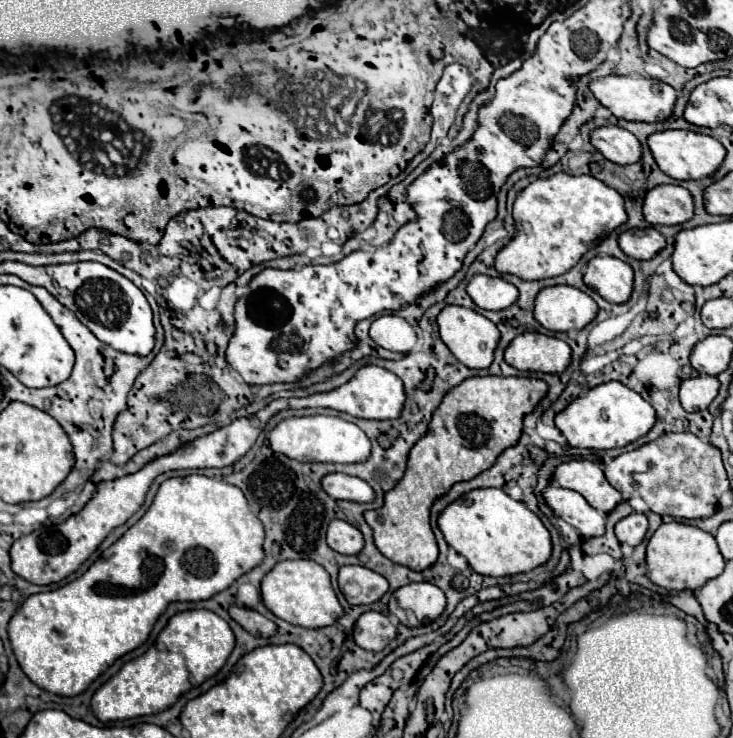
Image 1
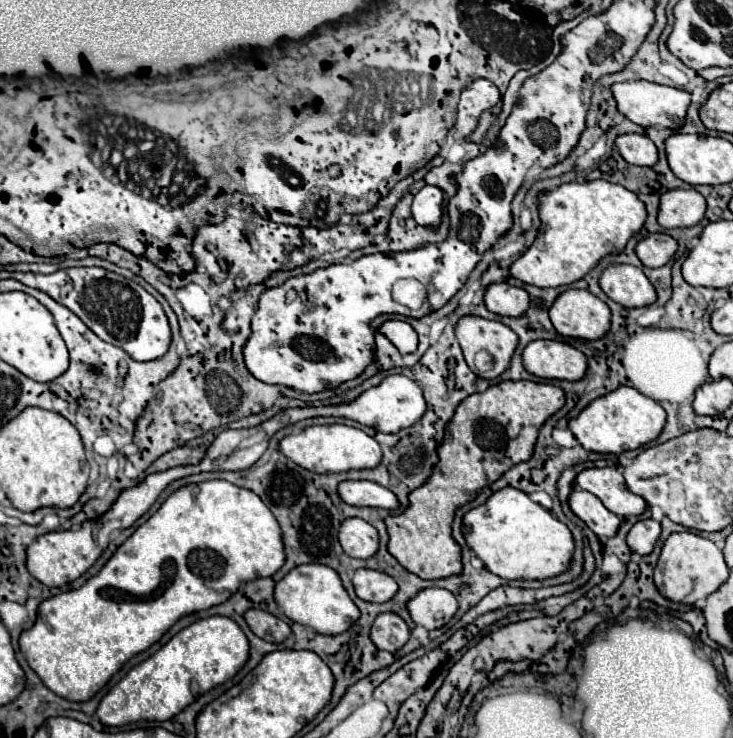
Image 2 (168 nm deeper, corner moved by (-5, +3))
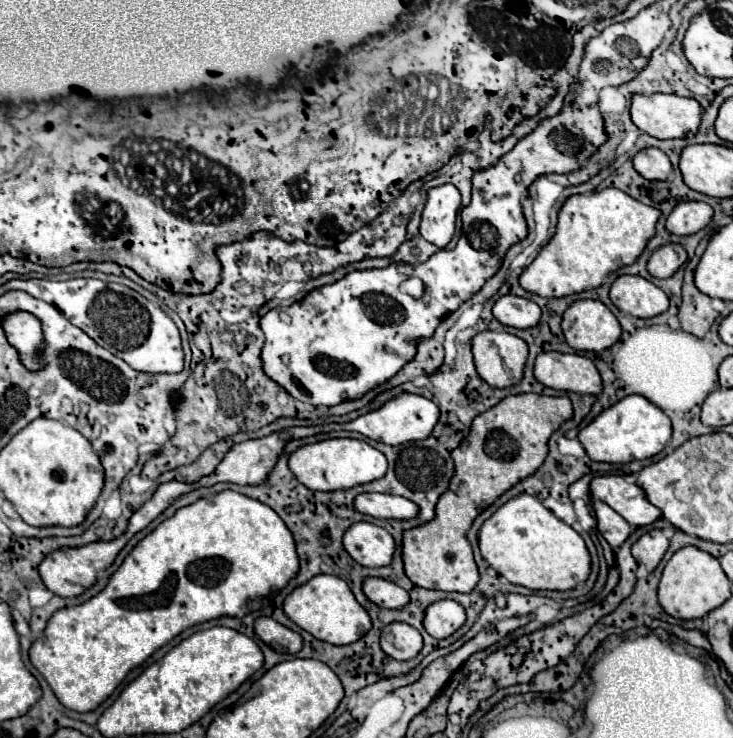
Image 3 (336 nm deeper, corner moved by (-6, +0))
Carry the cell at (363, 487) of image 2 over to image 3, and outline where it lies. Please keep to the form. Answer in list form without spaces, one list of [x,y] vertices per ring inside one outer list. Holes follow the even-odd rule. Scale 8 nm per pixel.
[[[365,492],[355,496],[353,500],[355,510],[373,518],[393,518],[393,520],[409,520],[417,516],[417,506],[411,500],[405,500],[403,496],[395,494],[377,494],[377,492]]]

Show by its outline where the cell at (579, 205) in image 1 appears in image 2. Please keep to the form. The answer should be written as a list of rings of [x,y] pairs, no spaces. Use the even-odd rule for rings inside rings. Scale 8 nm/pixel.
[[[608,181],[566,183],[540,195],[542,227],[532,247],[512,267],[512,277],[536,287],[560,287],[582,279],[602,257],[622,253],[628,239],[646,223],[644,203],[622,185]]]

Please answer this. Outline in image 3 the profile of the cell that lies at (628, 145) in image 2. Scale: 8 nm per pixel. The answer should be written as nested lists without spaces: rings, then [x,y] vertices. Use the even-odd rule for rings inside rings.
[[[643,148],[633,156],[633,166],[647,180],[665,180],[671,172],[671,162],[659,148]]]

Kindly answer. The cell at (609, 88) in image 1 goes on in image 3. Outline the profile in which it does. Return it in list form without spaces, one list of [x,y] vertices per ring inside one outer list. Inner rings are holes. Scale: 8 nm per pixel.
[[[655,92],[651,96],[647,94],[633,94],[631,96],[631,120],[633,124],[643,130],[649,136],[655,138],[685,138],[693,136],[701,122],[701,106],[693,98],[683,98],[677,94],[661,94]]]

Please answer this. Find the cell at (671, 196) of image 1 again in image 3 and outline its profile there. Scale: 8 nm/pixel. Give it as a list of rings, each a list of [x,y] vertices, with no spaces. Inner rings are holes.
[[[679,202],[667,216],[667,230],[677,236],[689,236],[703,230],[713,218],[713,208],[705,202]]]

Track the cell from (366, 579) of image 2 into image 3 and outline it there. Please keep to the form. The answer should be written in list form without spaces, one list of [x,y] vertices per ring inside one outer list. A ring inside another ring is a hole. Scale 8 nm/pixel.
[[[365,578],[363,592],[379,608],[403,608],[409,602],[409,594],[401,586],[383,578]]]

